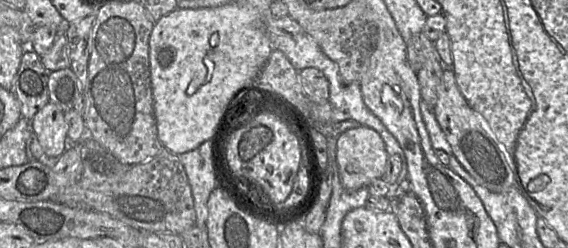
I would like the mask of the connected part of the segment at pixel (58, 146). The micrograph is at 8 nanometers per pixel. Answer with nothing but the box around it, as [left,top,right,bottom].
[30,103,68,159]

